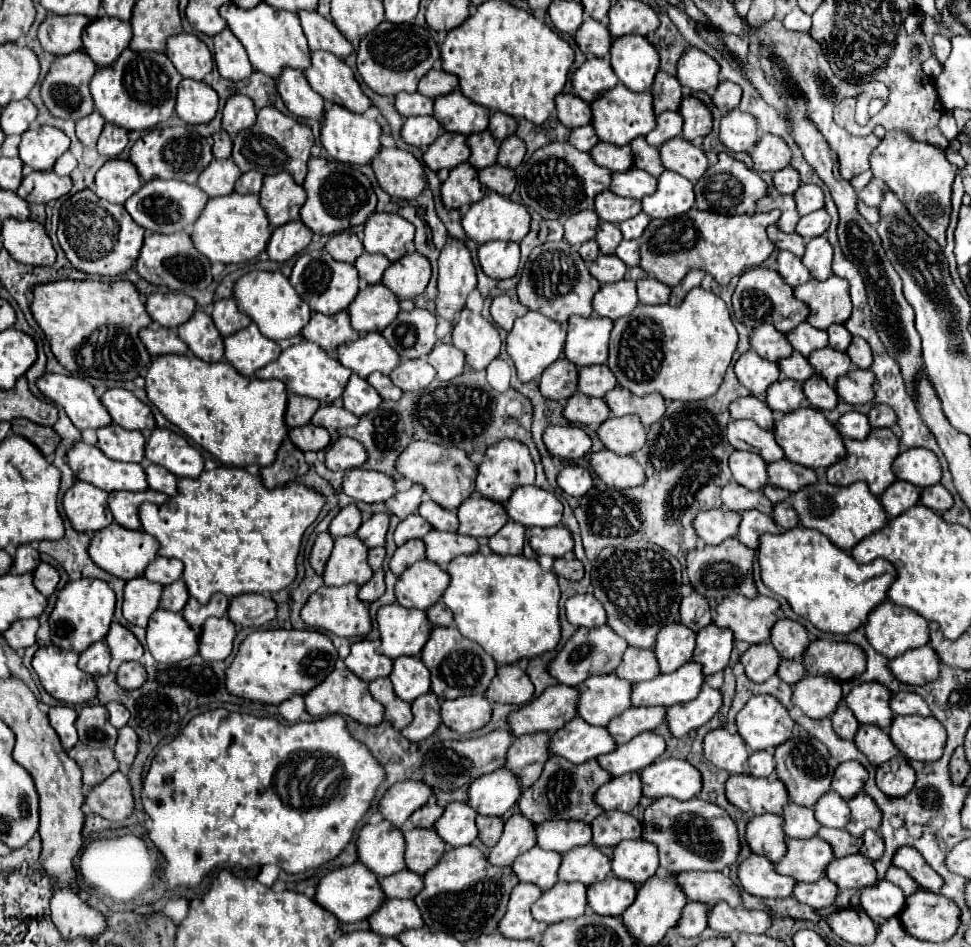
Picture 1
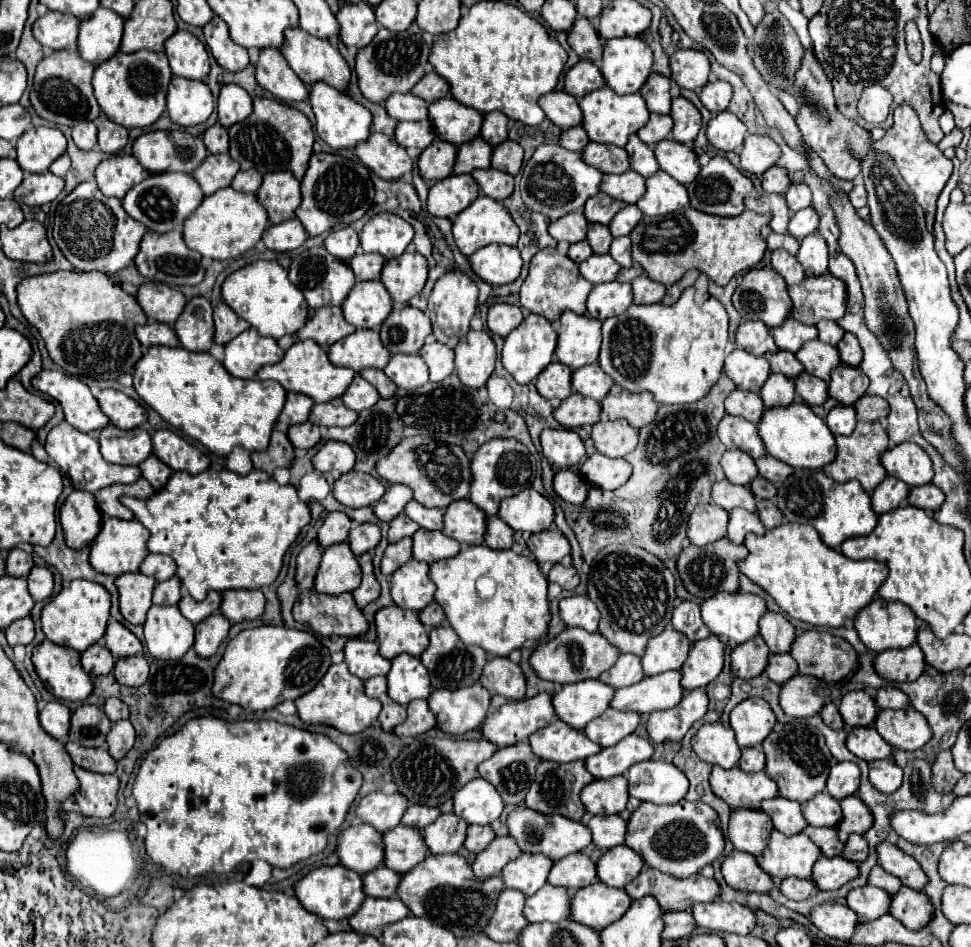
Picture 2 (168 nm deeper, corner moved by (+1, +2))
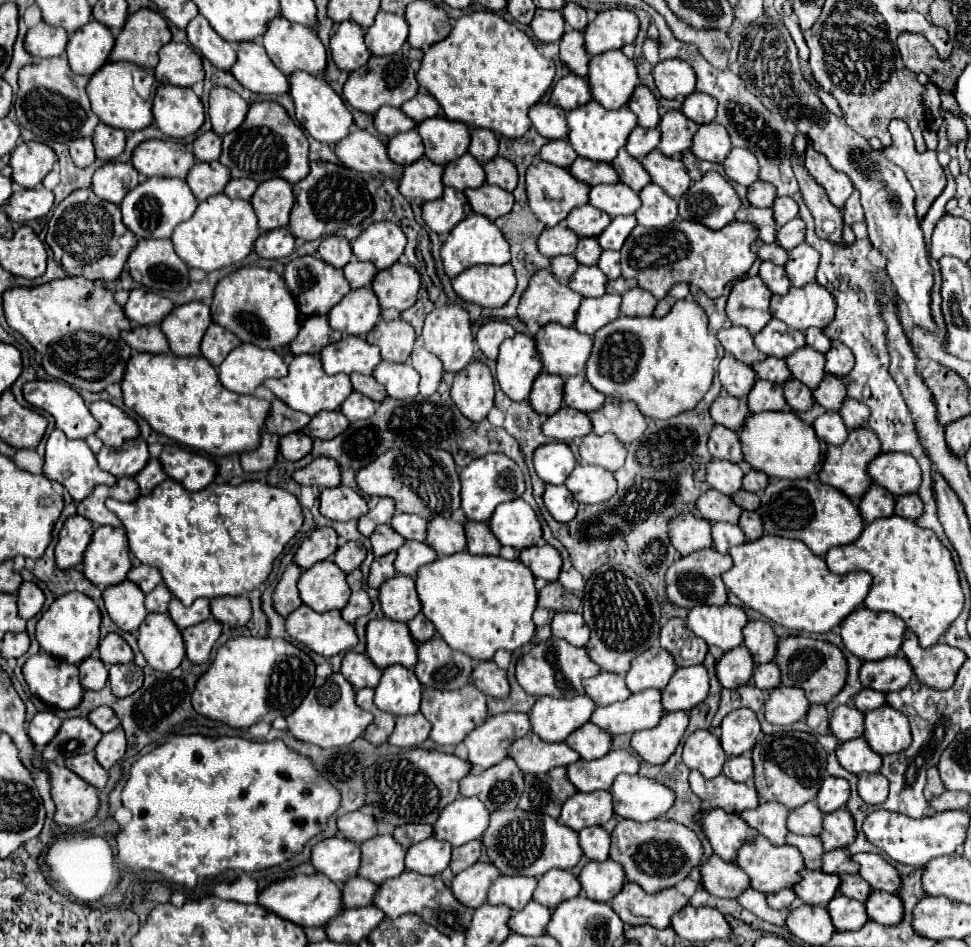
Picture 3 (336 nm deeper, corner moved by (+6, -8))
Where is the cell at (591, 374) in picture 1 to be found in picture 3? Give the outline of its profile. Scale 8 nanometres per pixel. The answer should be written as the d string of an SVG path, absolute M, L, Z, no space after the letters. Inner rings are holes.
M584 374L568 378L568 382L564 386L564 404L568 408L580 410L584 414L598 410L604 404L604 398L606 396L600 394L598 390L594 390L592 384L584 378Z

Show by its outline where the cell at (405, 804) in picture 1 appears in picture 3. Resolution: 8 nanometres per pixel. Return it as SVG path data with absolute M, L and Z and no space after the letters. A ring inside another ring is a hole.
M362 810L340 816L336 826L338 826L338 832L346 840L352 840L352 842L358 842L358 844L372 838L372 836L376 836L374 818L370 814L366 814L366 812L362 812Z

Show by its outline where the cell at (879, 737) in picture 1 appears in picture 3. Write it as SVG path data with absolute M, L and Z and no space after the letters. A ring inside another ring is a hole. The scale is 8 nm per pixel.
M854 738L836 748L838 762L844 770L852 774L860 772L878 772L882 766L882 758L868 746L864 738Z

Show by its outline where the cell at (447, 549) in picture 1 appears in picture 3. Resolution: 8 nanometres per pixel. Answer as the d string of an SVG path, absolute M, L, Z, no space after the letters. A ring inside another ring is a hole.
M408 540L402 544L402 548L398 550L396 556L396 572L414 578L416 570L424 564L430 564L438 558L438 554L434 550L430 550L430 546L426 546L426 542L416 542L416 540Z

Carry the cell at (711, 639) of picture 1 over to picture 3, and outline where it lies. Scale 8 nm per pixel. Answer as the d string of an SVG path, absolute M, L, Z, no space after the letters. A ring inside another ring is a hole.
M702 664L678 668L668 686L662 690L664 698L664 712L678 712L678 710L692 710L708 696L708 672Z

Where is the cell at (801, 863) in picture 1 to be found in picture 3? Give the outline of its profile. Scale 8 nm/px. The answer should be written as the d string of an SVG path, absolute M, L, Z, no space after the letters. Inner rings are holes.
M756 834L752 840L746 840L740 846L740 850L736 854L736 864L750 876L750 886L762 894L772 894L782 888L792 888L800 880L798 872L804 868L802 854L796 848L792 848L788 844L774 846L760 834Z

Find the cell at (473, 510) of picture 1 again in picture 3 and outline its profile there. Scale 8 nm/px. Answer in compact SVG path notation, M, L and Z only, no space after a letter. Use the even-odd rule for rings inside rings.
M436 516L428 522L426 544L438 552L438 556L456 554L466 550L466 534L460 522Z

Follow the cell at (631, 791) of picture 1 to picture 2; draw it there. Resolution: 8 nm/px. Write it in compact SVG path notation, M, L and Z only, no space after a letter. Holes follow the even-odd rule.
M625 776L609 780L593 780L581 792L581 802L589 814L619 814L629 800Z

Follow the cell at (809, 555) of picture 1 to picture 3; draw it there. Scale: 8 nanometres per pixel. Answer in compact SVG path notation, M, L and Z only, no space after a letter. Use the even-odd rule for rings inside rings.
M764 534L754 542L730 548L728 554L734 566L722 574L726 588L752 610L772 616L768 620L792 630L830 632L864 602L872 584L872 576L866 572L836 576L828 570L824 558L812 554L800 540Z

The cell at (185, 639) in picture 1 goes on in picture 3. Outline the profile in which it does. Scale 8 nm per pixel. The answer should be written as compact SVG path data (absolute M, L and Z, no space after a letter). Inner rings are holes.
M148 614L140 624L140 652L160 672L170 672L182 662L182 634L166 614Z

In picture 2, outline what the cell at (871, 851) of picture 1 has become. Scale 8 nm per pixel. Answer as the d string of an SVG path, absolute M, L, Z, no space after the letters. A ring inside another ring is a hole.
M853 834L849 836L849 840L845 842L845 850L841 854L847 860L855 860L855 862L863 862L869 856L869 846L865 844L865 838L861 834Z

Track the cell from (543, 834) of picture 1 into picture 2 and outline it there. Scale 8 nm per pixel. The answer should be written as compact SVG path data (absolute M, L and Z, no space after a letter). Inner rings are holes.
M517 808L509 814L507 818L507 826L509 826L509 834L517 840L519 848L523 852L529 852L529 854L547 854L553 862L561 860L563 856L567 854L573 854L573 852L581 852L585 846L591 844L591 832L585 824L581 822L573 822L565 816L543 816L539 812L533 812L529 808Z

